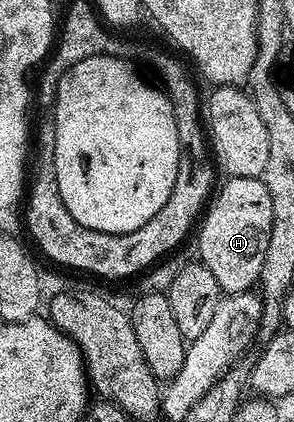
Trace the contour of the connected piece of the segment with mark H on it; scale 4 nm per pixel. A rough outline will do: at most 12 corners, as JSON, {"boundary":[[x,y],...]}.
{"boundary":[[231,177],[200,218],[197,256],[222,294],[260,282],[271,239],[261,177]]}

